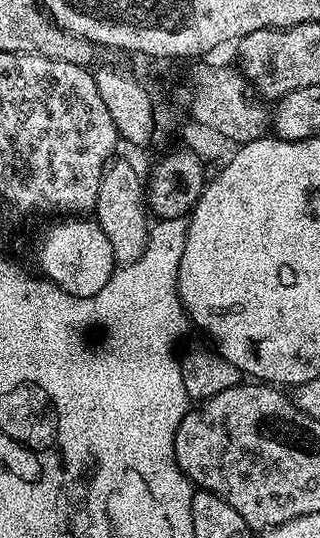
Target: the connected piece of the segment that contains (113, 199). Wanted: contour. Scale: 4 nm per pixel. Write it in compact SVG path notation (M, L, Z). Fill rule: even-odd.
M111 161L106 167L100 180L100 196L96 196L94 210L98 227L104 232L104 236L108 236L108 244L112 246L115 263L125 264L144 256L152 222L148 217L144 178L138 175L138 170L132 163L118 161Z

